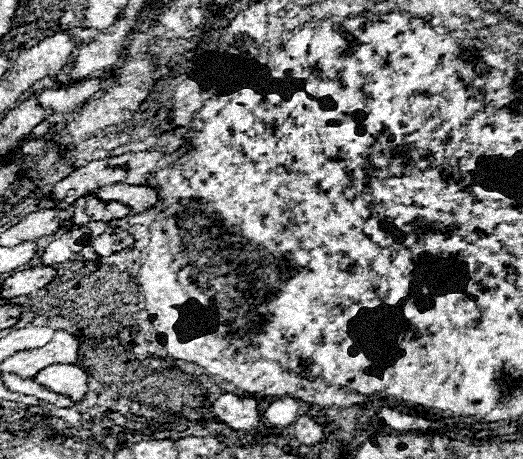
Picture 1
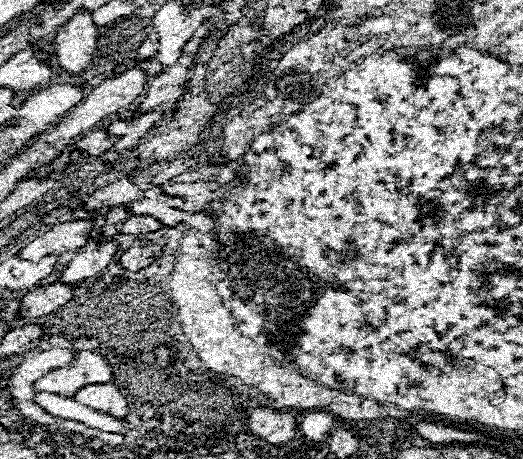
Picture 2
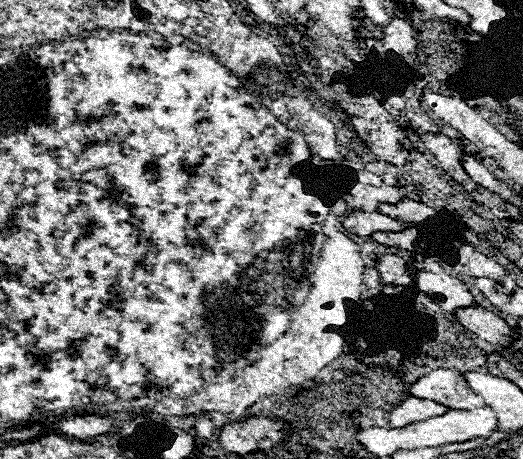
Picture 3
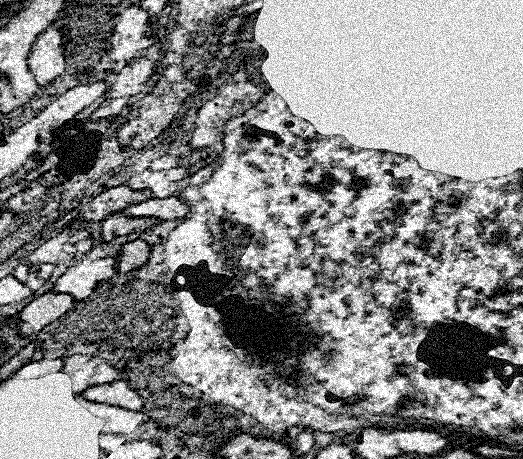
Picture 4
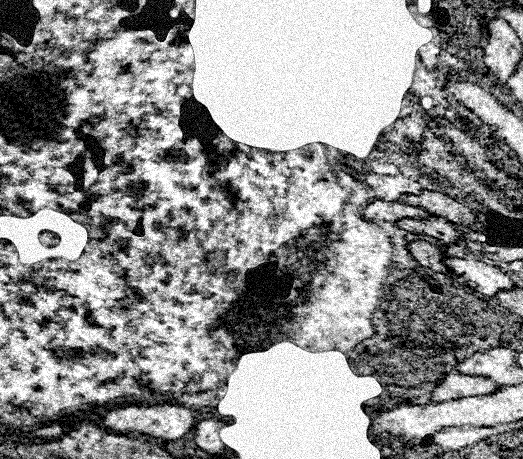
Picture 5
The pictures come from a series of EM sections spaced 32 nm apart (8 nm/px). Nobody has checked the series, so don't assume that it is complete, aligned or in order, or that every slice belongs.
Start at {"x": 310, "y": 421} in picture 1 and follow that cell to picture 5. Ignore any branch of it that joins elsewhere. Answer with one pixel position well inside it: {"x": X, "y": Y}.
{"x": 211, "y": 436}

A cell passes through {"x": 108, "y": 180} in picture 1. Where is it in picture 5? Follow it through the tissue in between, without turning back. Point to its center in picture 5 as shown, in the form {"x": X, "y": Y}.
{"x": 437, "y": 204}

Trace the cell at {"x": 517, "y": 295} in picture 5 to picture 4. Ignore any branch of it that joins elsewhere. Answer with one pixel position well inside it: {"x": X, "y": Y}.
{"x": 43, "y": 311}

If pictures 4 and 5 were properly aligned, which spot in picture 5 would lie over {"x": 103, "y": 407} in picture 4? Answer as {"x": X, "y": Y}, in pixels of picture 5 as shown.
{"x": 472, "y": 399}

